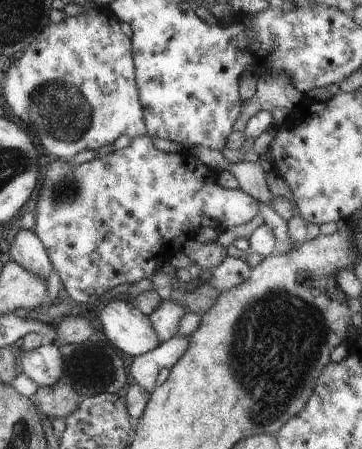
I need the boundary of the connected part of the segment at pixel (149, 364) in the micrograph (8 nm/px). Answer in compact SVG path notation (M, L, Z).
M175 335L168 341L161 342L157 348L148 353L135 356L131 363L130 376L135 384L145 392L153 392L162 368L173 366L185 352L188 337Z

